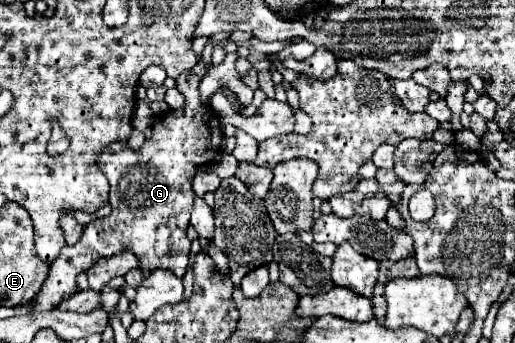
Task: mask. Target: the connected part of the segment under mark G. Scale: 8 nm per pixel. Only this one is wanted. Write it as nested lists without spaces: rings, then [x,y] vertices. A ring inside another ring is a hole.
[[[190,70],[182,72],[176,78],[176,88],[186,98],[184,108],[170,110],[170,112],[158,116],[158,120],[152,128],[152,136],[138,150],[126,148],[126,142],[116,142],[116,144],[108,146],[106,150],[102,150],[96,164],[110,180],[112,214],[88,224],[76,246],[64,246],[60,256],[50,264],[48,278],[46,278],[40,294],[36,294],[36,298],[32,302],[32,310],[56,308],[62,300],[66,300],[78,292],[76,290],[78,274],[88,272],[100,258],[110,258],[110,256],[118,254],[120,250],[132,250],[140,258],[142,268],[148,268],[148,270],[168,268],[176,276],[180,276],[180,278],[184,276],[184,272],[188,268],[190,246],[192,246],[192,242],[186,238],[186,230],[188,230],[188,222],[190,222],[190,214],[192,214],[192,206],[194,206],[194,198],[196,198],[196,194],[192,190],[192,180],[194,180],[198,168],[202,168],[204,164],[210,164],[216,158],[216,154],[220,152],[218,142],[222,138],[222,132],[204,132],[204,128],[208,128],[210,122],[214,120],[214,112],[210,106],[210,98],[204,100],[200,96],[200,90],[198,90],[200,80],[202,80],[202,76],[192,74]]]

